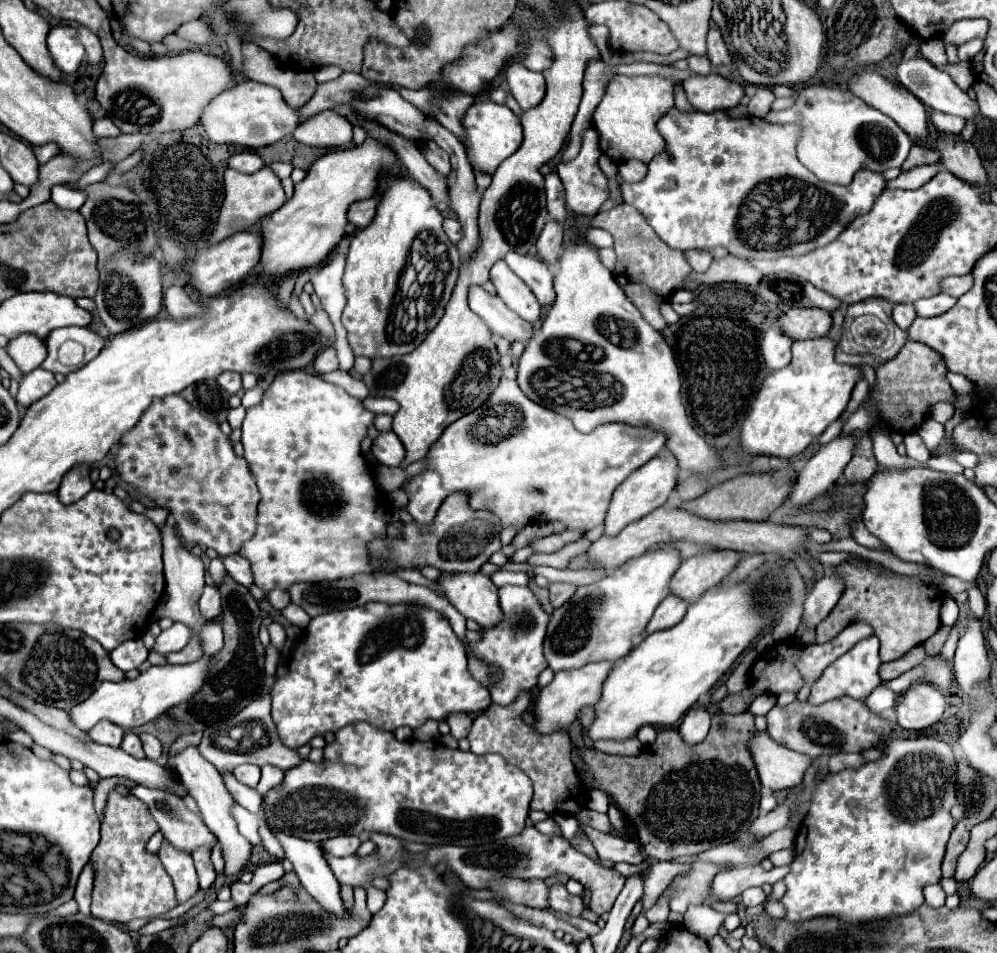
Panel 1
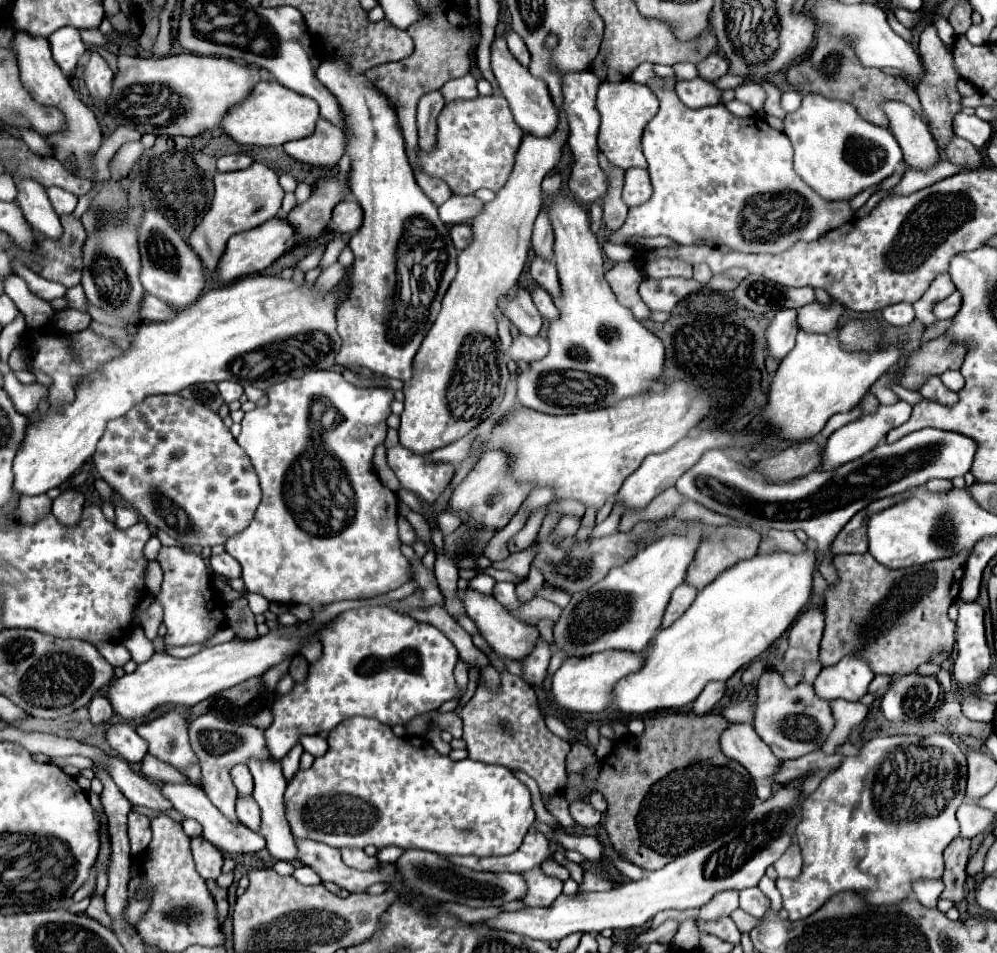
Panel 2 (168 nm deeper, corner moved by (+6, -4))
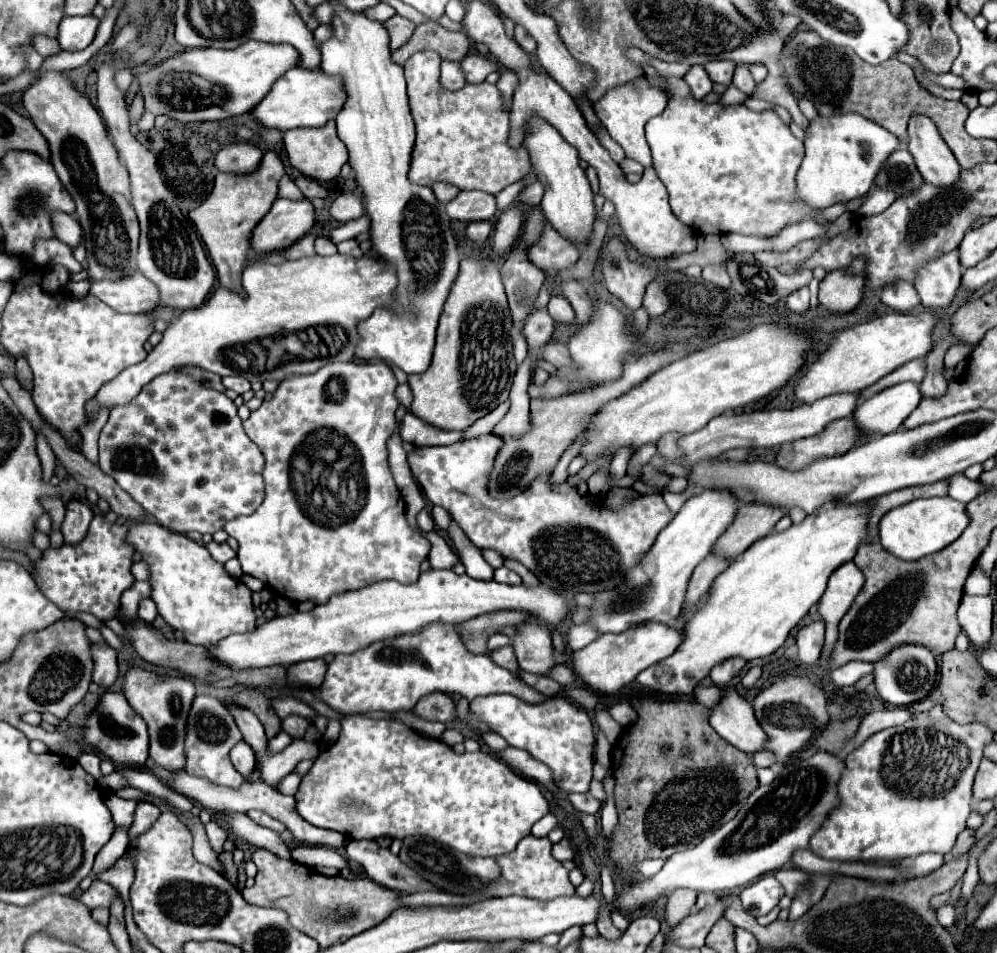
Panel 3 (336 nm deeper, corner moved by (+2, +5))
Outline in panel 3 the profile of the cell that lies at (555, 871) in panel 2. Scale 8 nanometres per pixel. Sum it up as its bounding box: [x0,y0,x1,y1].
[552,838,574,862]

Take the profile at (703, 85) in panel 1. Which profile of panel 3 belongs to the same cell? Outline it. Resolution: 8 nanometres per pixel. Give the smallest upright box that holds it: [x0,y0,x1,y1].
[684,66,712,100]

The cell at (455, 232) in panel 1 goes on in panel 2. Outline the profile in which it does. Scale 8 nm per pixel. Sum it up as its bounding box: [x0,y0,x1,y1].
[450,223,472,251]

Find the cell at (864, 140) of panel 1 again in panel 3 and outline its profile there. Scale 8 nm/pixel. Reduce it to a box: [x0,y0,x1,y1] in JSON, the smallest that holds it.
[796,112,900,210]

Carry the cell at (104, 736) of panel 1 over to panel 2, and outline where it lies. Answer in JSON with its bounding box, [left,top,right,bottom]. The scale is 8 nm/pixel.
[88,695,114,725]

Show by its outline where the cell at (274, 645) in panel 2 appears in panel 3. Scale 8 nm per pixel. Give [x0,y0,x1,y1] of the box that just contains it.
[210,570,570,668]

